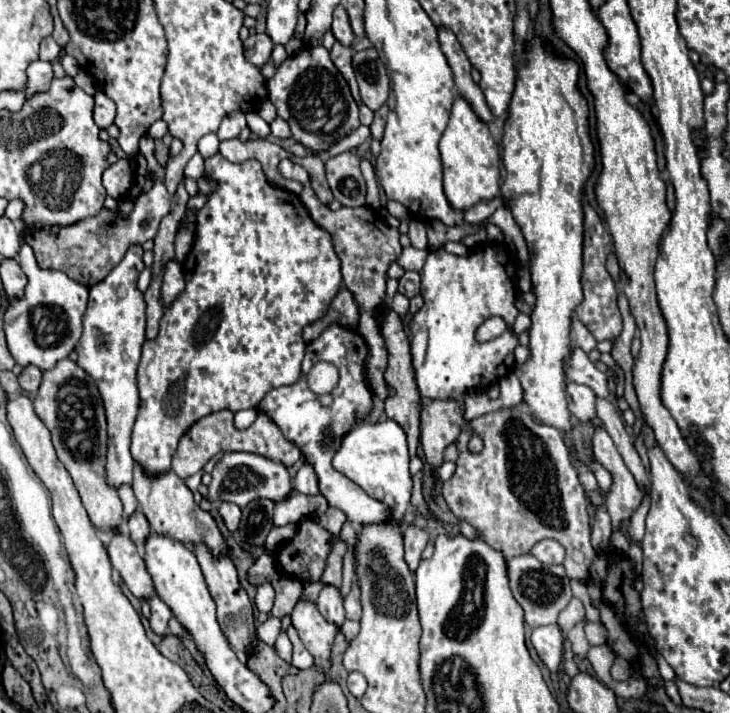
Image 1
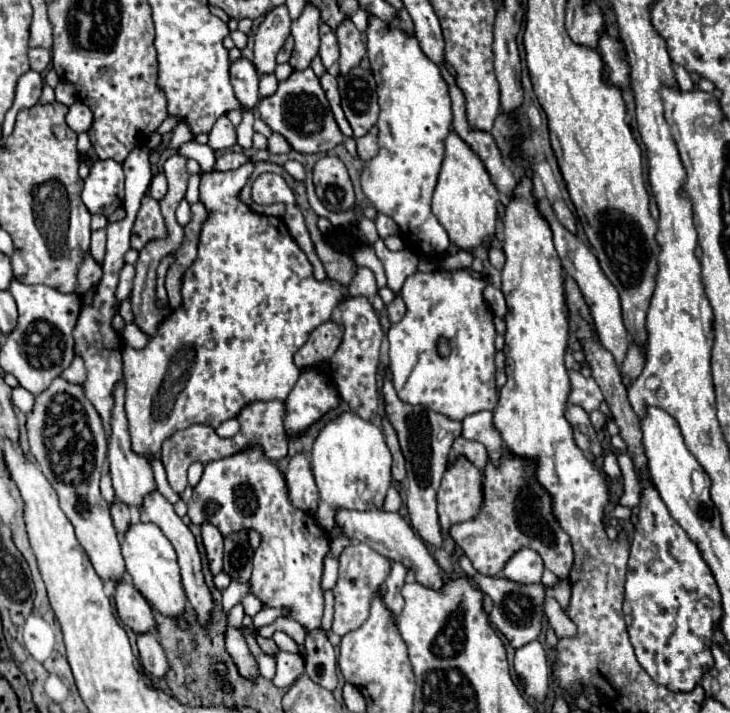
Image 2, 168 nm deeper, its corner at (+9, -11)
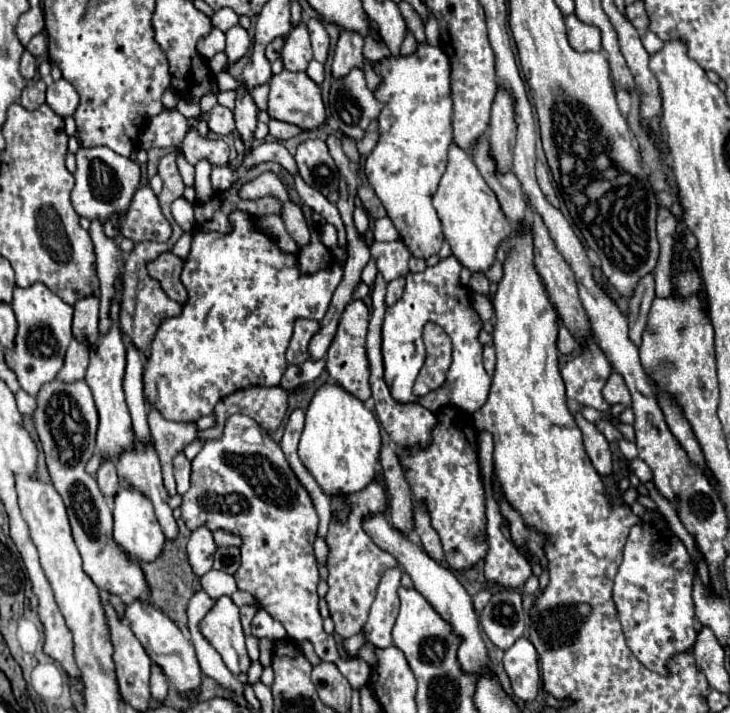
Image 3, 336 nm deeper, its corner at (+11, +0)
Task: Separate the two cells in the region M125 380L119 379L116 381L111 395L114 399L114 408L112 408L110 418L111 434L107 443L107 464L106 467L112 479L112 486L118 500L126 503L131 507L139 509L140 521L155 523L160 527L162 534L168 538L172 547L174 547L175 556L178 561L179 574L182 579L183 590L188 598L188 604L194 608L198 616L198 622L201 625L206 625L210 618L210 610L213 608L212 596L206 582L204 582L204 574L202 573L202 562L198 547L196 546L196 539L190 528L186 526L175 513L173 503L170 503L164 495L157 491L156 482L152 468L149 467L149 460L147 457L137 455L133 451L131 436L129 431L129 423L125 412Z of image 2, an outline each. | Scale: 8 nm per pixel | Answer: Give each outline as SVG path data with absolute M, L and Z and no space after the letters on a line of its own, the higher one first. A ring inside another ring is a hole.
M122 378L116 381L111 392L112 398L114 399L114 408L112 408L110 418L111 434L107 443L106 467L112 479L112 486L118 500L122 500L122 502L131 507L139 508L143 495L147 495L147 492L157 490L157 487L156 482L154 482L152 468L149 467L149 460L147 457L137 455L133 451L129 423L125 412L125 393L126 383Z
M154 490L147 492L147 495L143 495L139 504L140 521L155 523L160 527L162 534L168 538L172 547L174 547L175 556L178 561L179 574L182 579L183 590L188 598L188 604L194 608L195 613L198 616L198 622L201 625L206 625L210 618L210 610L213 608L212 596L206 582L204 582L204 574L202 573L202 562L200 553L198 553L198 547L196 546L196 539L190 528L186 526L175 513L173 503L170 503L164 495L160 494L160 491Z

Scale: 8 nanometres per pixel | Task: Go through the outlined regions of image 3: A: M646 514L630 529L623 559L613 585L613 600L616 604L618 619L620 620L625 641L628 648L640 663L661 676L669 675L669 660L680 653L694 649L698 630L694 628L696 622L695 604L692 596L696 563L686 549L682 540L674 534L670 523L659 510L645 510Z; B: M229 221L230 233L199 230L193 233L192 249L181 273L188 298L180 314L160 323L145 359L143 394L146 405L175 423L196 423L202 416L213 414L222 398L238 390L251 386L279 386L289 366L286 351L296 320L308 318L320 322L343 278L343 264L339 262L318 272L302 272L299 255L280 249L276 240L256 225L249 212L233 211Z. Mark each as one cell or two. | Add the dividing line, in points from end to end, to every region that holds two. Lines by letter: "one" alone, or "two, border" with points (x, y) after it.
A: one
B: one

